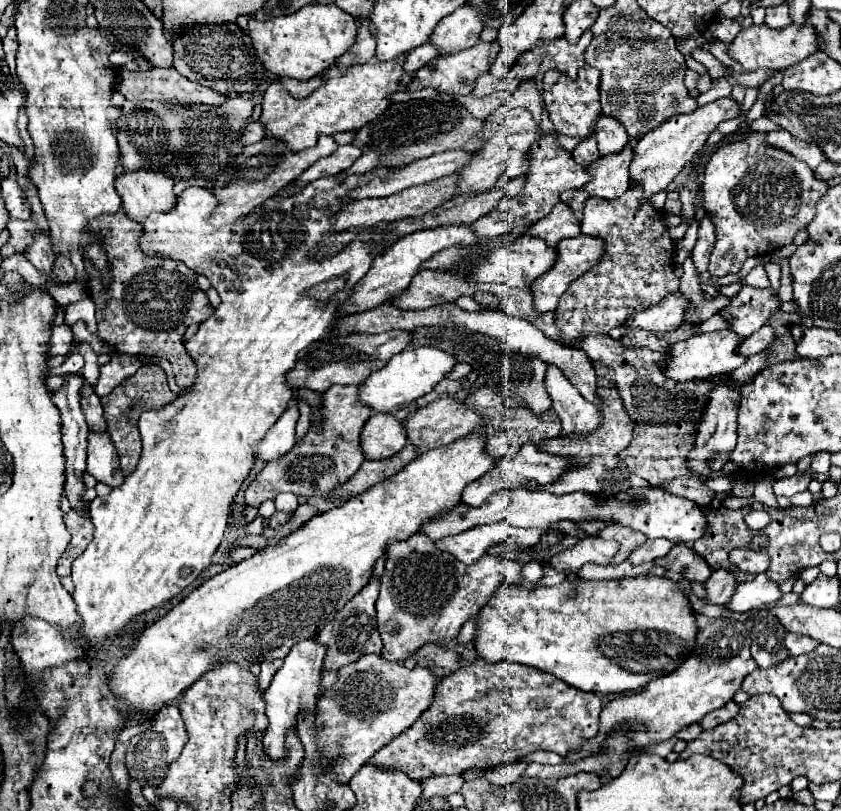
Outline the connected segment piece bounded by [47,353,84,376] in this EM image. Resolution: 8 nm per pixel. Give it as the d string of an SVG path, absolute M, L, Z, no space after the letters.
M73 353L66 358L65 362L62 365L58 367L48 367L47 372L49 376L78 373L81 371L83 365L84 359L82 355L79 353Z

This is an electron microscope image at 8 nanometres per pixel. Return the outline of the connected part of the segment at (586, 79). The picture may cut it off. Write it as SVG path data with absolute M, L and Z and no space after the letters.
M584 66L578 70L578 78L568 78L566 74L560 74L556 70L550 70L544 74L544 102L546 110L550 114L550 120L558 134L574 136L574 138L586 138L594 132L594 124L600 118L600 72L592 66Z

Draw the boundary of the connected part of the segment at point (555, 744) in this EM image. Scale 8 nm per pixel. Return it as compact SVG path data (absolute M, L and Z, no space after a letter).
M476 658L470 666L446 676L438 682L430 708L402 732L396 740L376 752L368 764L386 770L400 770L410 780L420 780L438 774L464 774L466 770L488 770L506 762L522 760L536 750L550 750L560 756L576 750L584 740L598 732L598 716L602 700L584 690L576 690L552 674L516 662L488 664Z

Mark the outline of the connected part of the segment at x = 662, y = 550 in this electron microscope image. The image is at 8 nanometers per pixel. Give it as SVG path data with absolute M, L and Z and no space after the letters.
M646 540L642 546L638 546L628 556L628 562L630 564L644 564L648 560L656 560L656 558L668 554L672 546L674 546L674 542L668 542L668 540Z

